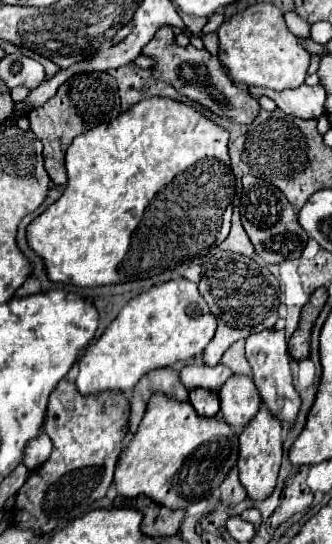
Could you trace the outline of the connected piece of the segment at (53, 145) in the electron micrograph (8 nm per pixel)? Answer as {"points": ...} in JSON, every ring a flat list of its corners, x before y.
{"points":[[82,71,82,73,72,75,68,81,64,81,60,85,58,93,52,99,48,99,42,107,36,107,28,113,30,129,44,145,46,171,56,185,68,183,64,153,66,153,68,145,72,143,72,139,100,123,112,121,120,113,122,113,122,109,120,109,120,97,118,97,118,83,106,71]]}

